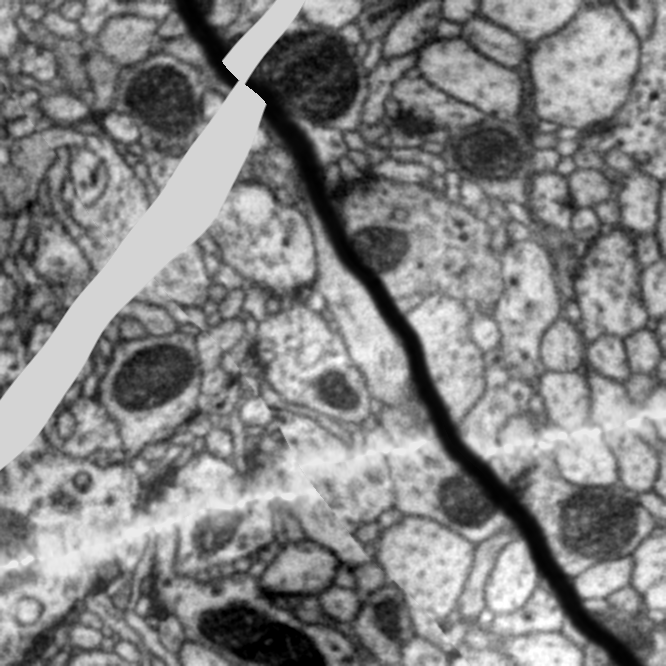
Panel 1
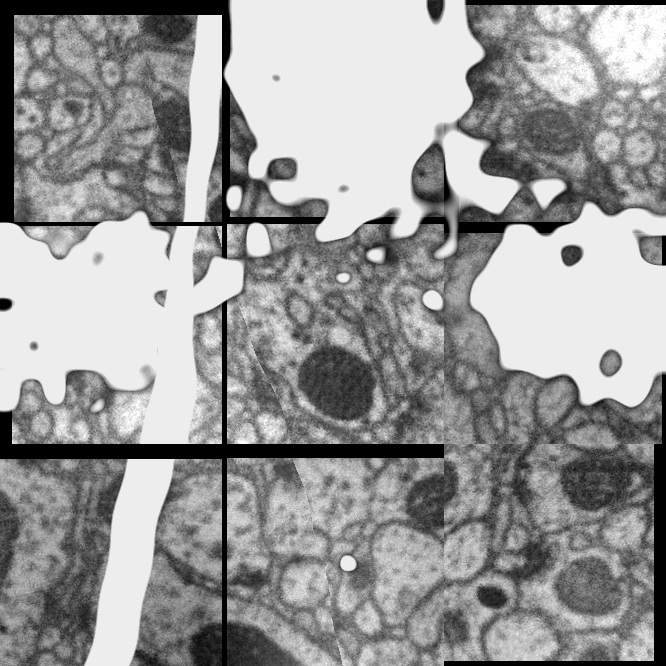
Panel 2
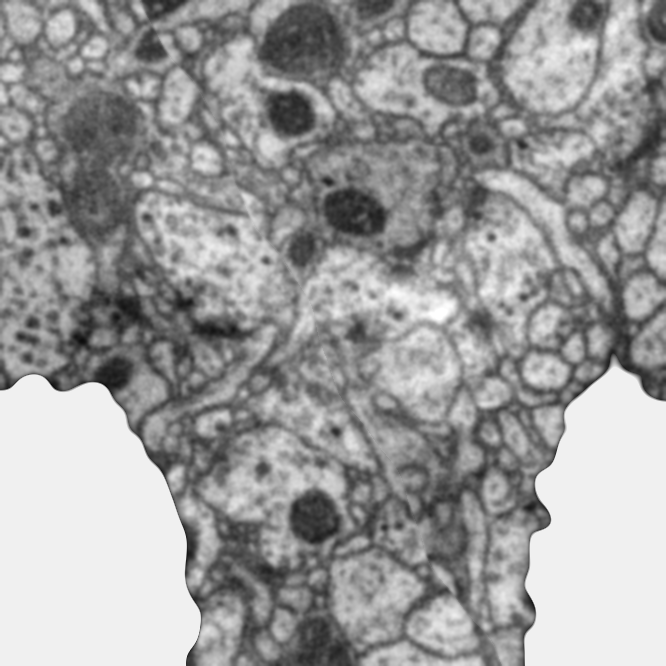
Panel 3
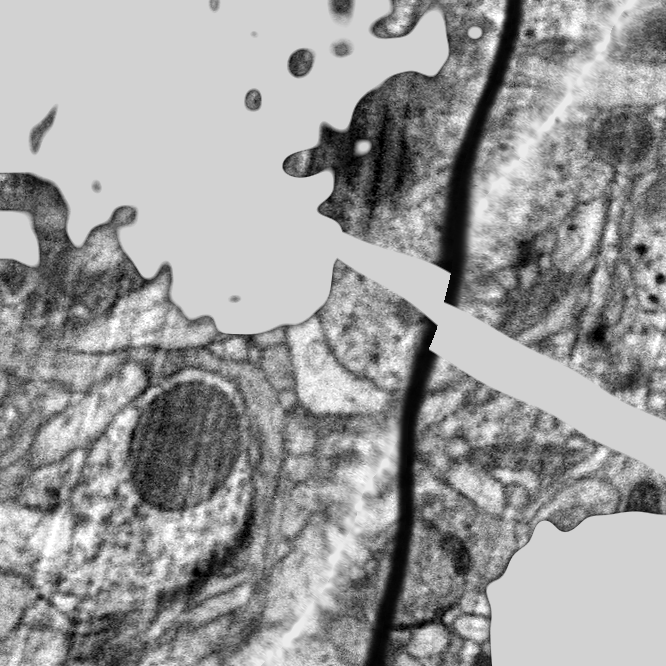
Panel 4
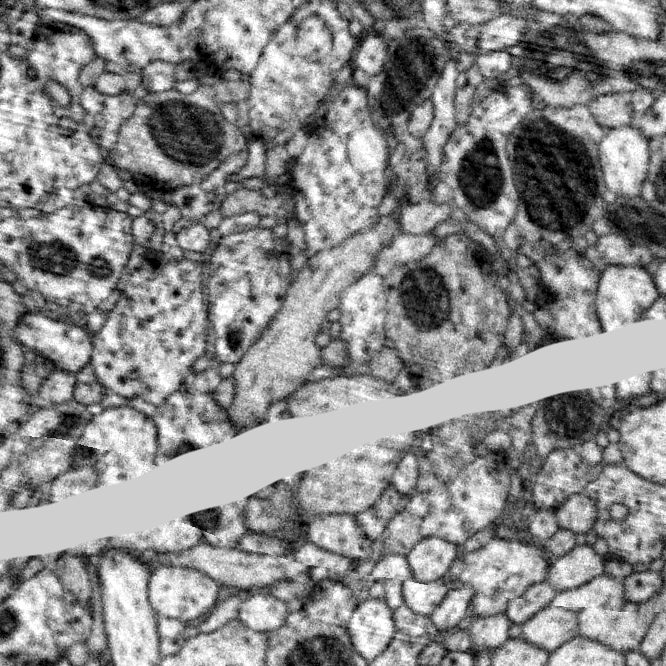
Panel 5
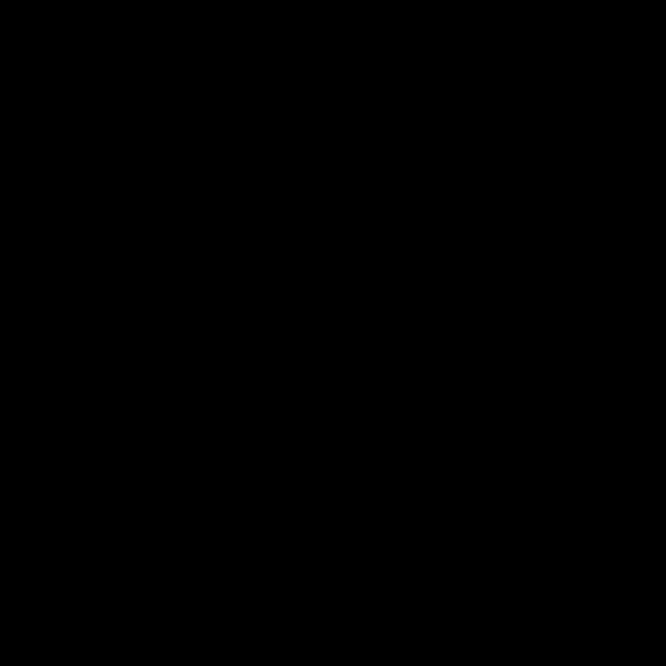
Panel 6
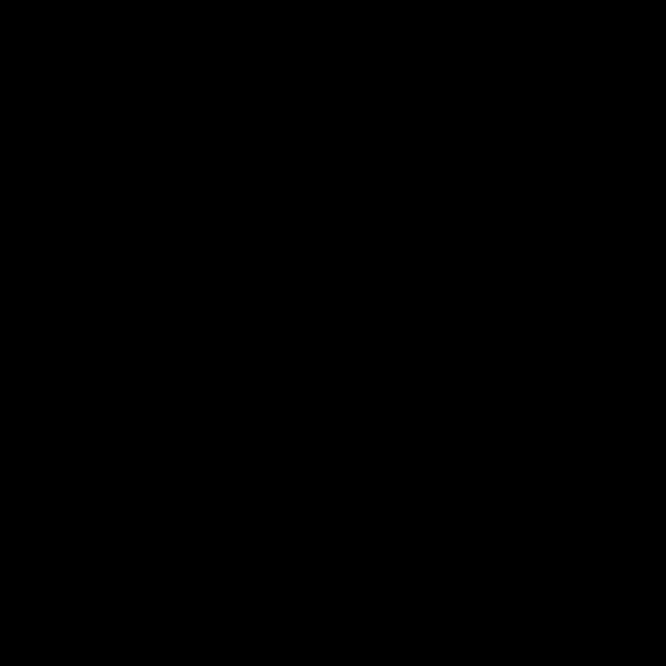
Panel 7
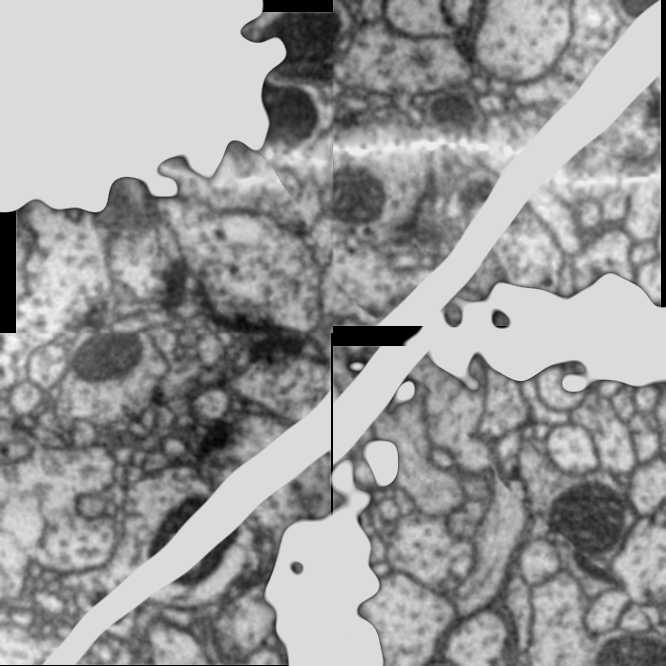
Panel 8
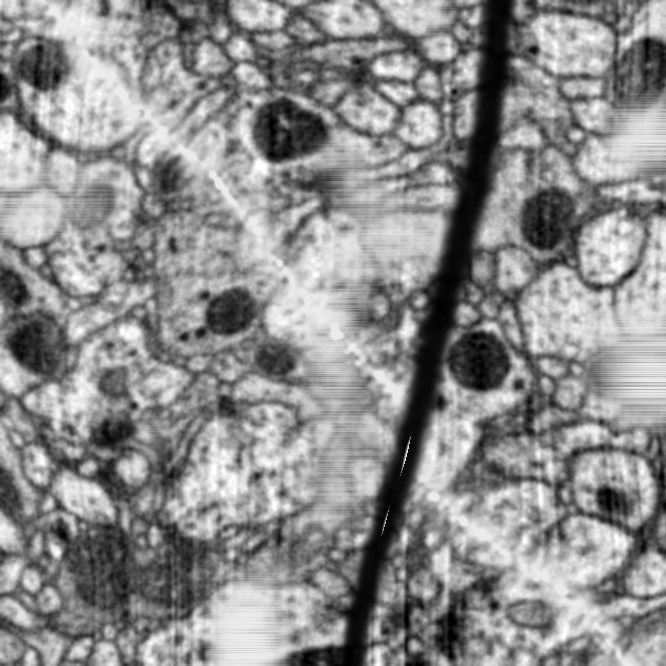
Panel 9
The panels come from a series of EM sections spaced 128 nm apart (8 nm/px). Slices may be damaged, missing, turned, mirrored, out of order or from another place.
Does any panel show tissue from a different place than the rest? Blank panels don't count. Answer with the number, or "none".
4

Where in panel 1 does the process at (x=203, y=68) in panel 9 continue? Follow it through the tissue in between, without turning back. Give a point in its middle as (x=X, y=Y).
(x=590, y=189)

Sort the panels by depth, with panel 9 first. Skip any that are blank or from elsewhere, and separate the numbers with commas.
9, 3, 8, 5, 1, 2

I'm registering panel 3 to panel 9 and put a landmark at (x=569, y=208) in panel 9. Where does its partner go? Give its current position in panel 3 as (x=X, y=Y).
(x=455, y=560)

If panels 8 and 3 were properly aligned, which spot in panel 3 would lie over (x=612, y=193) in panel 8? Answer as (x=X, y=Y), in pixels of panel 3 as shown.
(x=602, y=193)

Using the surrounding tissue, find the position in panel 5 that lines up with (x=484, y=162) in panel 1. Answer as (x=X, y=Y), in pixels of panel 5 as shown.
(x=564, y=414)

